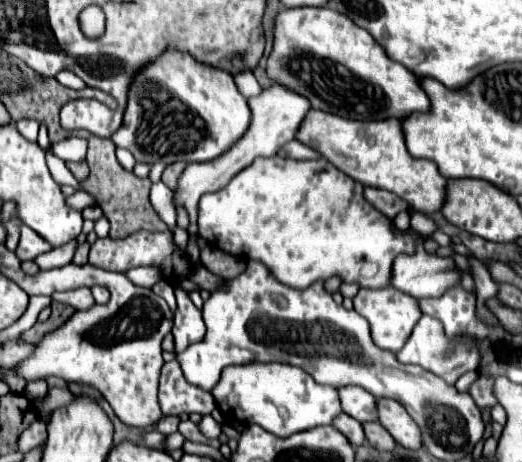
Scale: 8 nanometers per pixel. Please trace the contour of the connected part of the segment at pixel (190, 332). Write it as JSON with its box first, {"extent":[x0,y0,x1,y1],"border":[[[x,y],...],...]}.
{"extent":[173,288,205,354],"border":[[[175,288],[177,298],[177,312],[173,324],[173,338],[175,338],[175,354],[183,352],[189,344],[199,342],[205,336],[205,324],[201,318],[201,310],[197,310],[189,298],[189,292],[183,288]]]}

